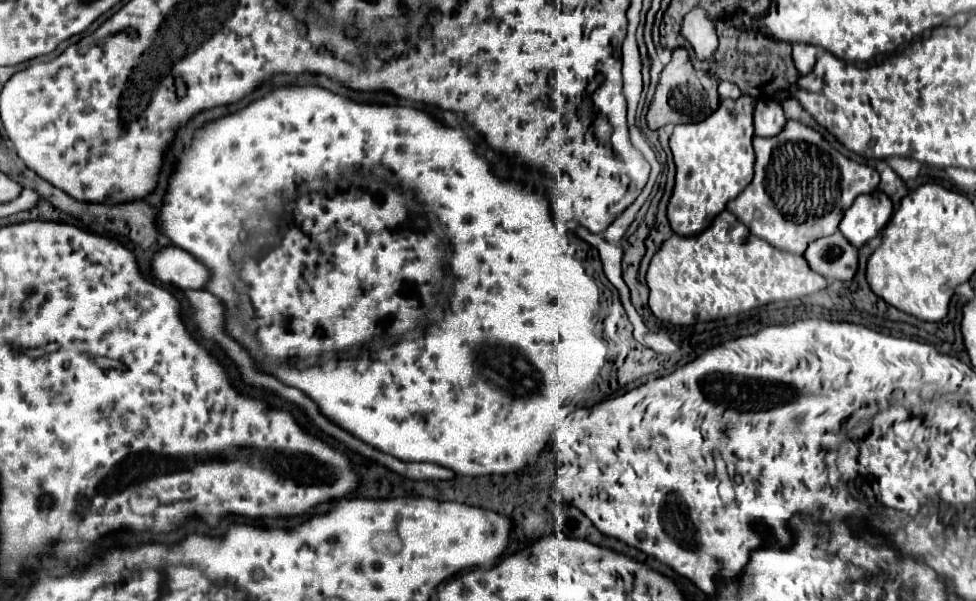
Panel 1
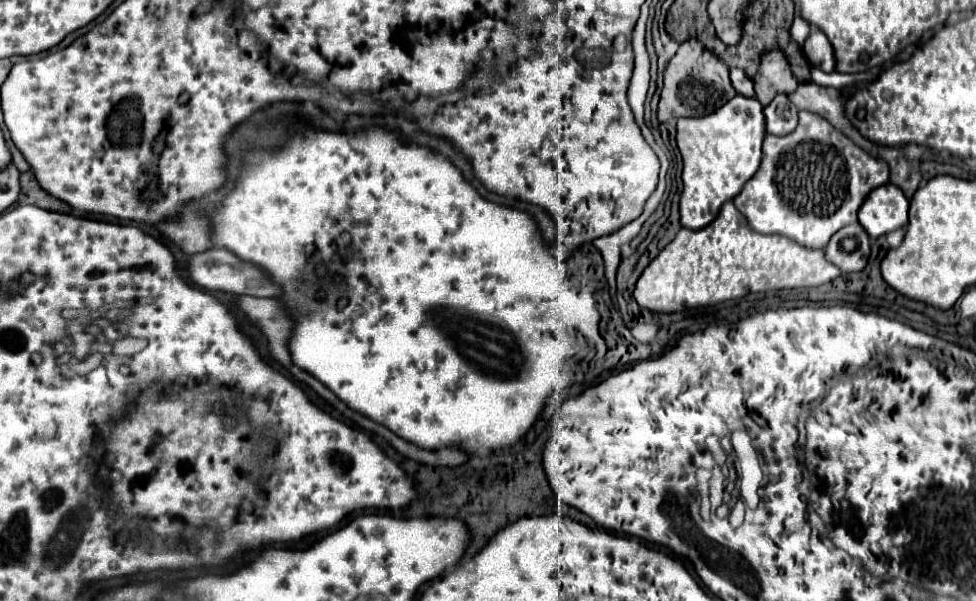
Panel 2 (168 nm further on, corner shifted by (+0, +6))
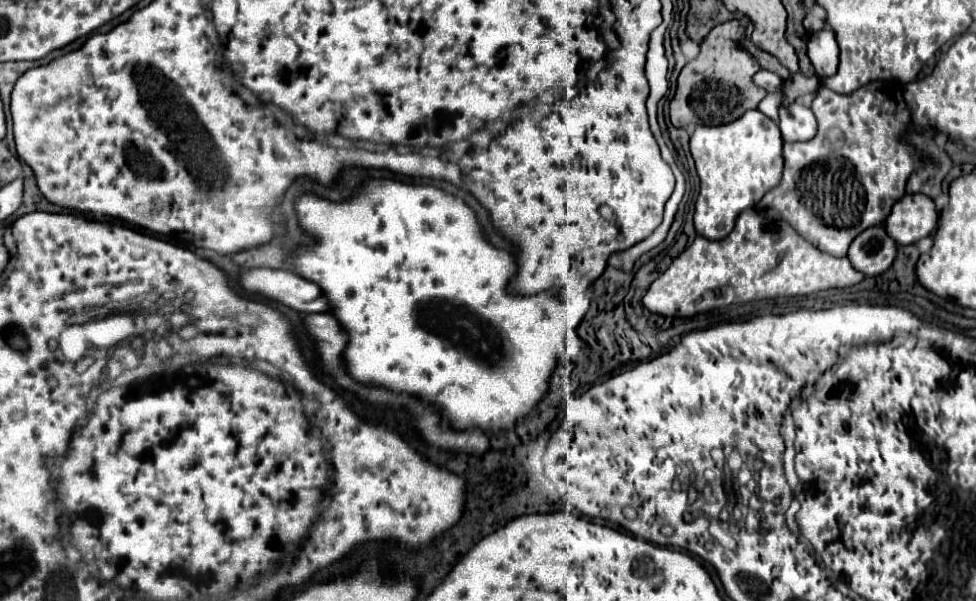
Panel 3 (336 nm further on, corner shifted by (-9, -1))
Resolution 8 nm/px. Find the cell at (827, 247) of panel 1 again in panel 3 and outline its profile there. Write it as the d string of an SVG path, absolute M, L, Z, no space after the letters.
M871 226L851 242L847 258L865 276L883 274L897 252L897 244L887 236L883 226Z

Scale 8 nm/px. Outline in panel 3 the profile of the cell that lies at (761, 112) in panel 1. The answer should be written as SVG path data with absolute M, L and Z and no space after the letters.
M801 104L783 106L779 110L779 128L785 142L809 140L817 132L817 124L815 124L811 108Z

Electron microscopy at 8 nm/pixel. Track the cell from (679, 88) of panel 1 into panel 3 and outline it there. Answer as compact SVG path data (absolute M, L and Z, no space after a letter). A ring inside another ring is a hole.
M729 20L715 26L705 40L701 42L701 52L695 60L691 60L679 74L677 92L669 106L669 116L673 126L687 126L687 124L705 124L705 126L719 126L737 120L743 112L757 108L757 104L767 96L765 90L753 86L751 78L759 70L759 64L753 56L745 54L739 47L742 36L739 28L742 22ZM703 80L705 80L705 96L703 96Z

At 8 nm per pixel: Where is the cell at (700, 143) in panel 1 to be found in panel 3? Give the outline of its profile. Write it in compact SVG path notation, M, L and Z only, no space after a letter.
M747 110L741 118L729 124L698 125L689 146L701 180L693 216L695 230L709 240L721 240L733 230L741 210L755 206L767 190L779 184L783 170L783 140L779 126L759 110Z

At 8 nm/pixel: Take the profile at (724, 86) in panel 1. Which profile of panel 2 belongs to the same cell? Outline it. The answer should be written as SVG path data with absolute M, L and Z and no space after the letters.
M732 69L730 71L730 79L734 89L744 95L744 97L754 97L754 81L742 71L742 69Z

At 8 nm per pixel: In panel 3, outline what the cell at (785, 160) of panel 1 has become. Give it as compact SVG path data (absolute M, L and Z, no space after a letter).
M871 82L871 84L865 84L863 88L855 90L853 94L837 94L837 92L831 92L831 90L819 90L817 98L813 100L813 112L815 112L815 118L817 118L817 134L815 138L807 140L807 142L793 142L793 144L783 144L783 158L785 158L785 168L783 168L783 178L779 182L779 186L775 186L773 190L769 190L757 204L755 204L755 212L765 216L765 212L769 212L773 218L777 220L785 220L793 230L797 230L799 236L803 236L807 242L811 242L813 246L817 246L819 250L827 252L827 254L833 254L833 256L845 256L847 254L847 248L851 244L851 240L863 232L865 228L869 226L875 226L877 222L881 224L885 220L885 214L889 214L893 202L897 198L901 198L905 194L905 182L907 178L911 176L911 172L915 170L917 166L917 158L913 154L911 148L907 148L905 144L899 142L899 134L903 134L909 126L909 110L905 106L905 100L903 100L903 92L901 92L901 84L899 82Z

